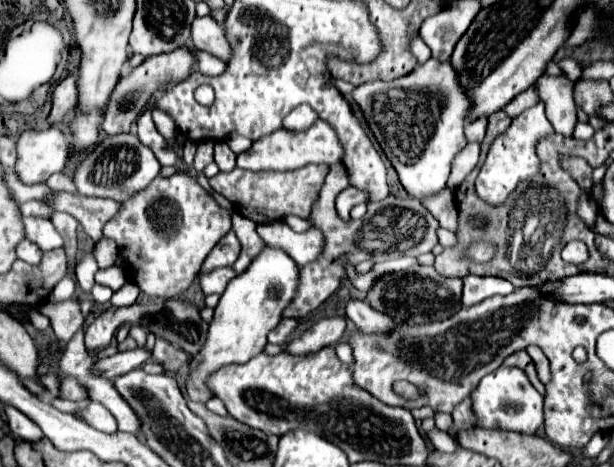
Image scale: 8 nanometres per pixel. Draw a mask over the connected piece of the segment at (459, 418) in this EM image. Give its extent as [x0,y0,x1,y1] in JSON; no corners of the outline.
[450,400,474,436]

